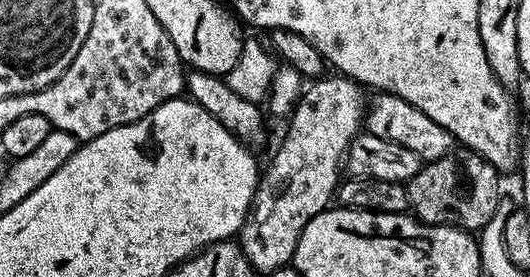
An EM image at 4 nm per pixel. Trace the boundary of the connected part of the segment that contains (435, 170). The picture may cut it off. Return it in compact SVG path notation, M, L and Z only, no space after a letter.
M453 149L451 154L423 163L419 172L407 182L411 213L428 226L459 226L462 230L477 232L495 216L496 209L500 206L500 178L498 171L482 156L472 150Z

